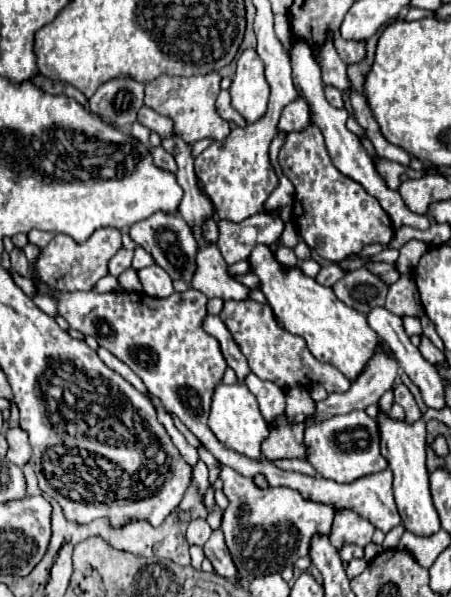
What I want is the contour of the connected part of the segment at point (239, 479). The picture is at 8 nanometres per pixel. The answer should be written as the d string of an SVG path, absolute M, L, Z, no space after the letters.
M225 465L219 477L223 479L223 493L229 499L229 505L223 511L221 531L239 575L247 581L267 573L277 573L283 567L293 567L299 557L307 555L309 541L315 533L331 533L331 521L337 513L335 505L307 501L299 497L295 489L287 487L263 489L253 481L253 477L243 477Z

